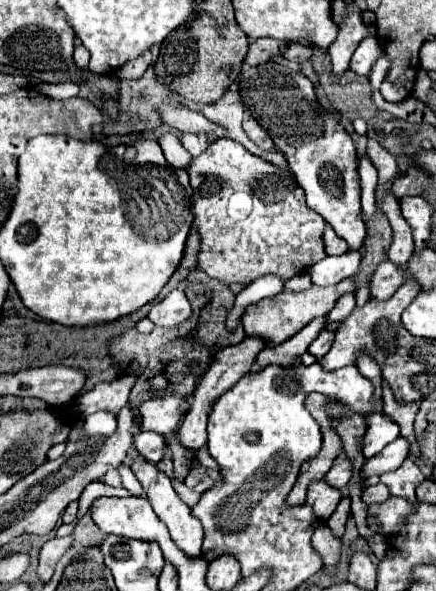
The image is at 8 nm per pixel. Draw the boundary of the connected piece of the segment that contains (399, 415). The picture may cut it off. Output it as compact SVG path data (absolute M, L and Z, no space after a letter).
M382 382L382 400L384 400L384 412L386 412L386 416L390 416L400 426L400 434L404 438L410 438L412 440L412 454L418 456L420 450L418 450L416 438L414 438L414 430L412 430L412 424L414 424L414 416L418 412L418 406L414 406L414 404L400 406L394 400L394 394L392 394L392 388L388 386L388 382Z

